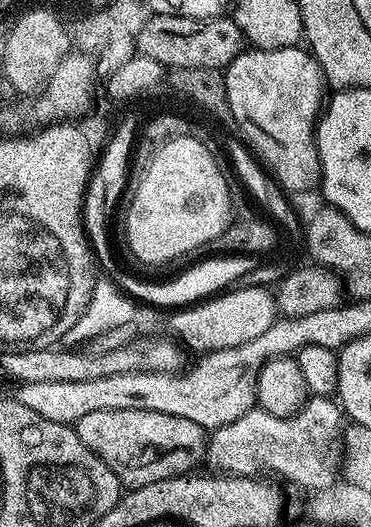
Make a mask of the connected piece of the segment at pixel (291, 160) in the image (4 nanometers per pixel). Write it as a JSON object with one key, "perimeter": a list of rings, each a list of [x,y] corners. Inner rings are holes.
{"perimeter":[[[298,46],[295,48],[280,48],[279,50],[263,50],[262,48],[250,47],[248,50],[243,50],[237,57],[231,61],[229,67],[224,69],[225,85],[227,86],[227,102],[231,106],[231,114],[233,115],[232,123],[237,124],[237,128],[241,131],[240,139],[255,153],[257,160],[271,173],[274,181],[286,193],[293,192],[309,192],[318,187],[321,180],[321,163],[319,162],[319,154],[317,153],[317,133],[315,131],[318,119],[323,111],[323,101],[327,96],[327,85],[325,76],[321,73],[321,67],[312,52],[304,47]]]}

